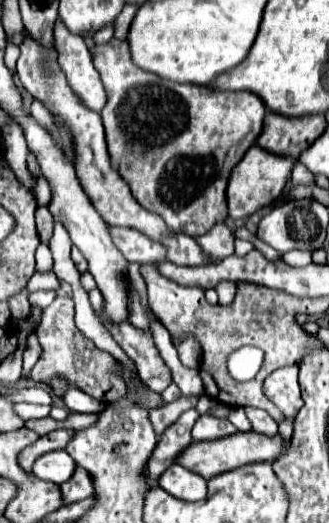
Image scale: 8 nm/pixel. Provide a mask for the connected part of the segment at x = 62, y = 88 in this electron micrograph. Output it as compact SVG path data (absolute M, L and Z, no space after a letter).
M30 39L20 45L20 51L22 51L20 59L18 59L20 83L32 97L42 101L50 113L60 115L60 119L64 119L64 123L68 123L68 127L72 127L72 139L76 139L76 163L74 163L76 175L80 179L80 185L84 187L84 193L90 195L92 205L96 207L100 217L106 221L106 225L136 229L144 235L148 235L148 239L156 239L156 243L164 243L164 247L167 248L167 259L169 253L171 256L174 254L174 257L170 257L168 260L176 265L204 265L204 253L198 247L195 238L183 233L173 233L172 229L168 229L168 225L164 223L164 219L160 219L160 215L144 211L144 207L140 207L140 203L136 203L136 199L132 197L128 185L118 177L118 173L112 171L110 159L108 159L108 149L106 149L106 139L104 139L102 119L96 111L88 111L88 107L84 107L80 103L80 97L70 89L58 61L56 61L56 57L58 57L56 51L54 49L48 51L46 47L40 47L36 41L30 41Z

